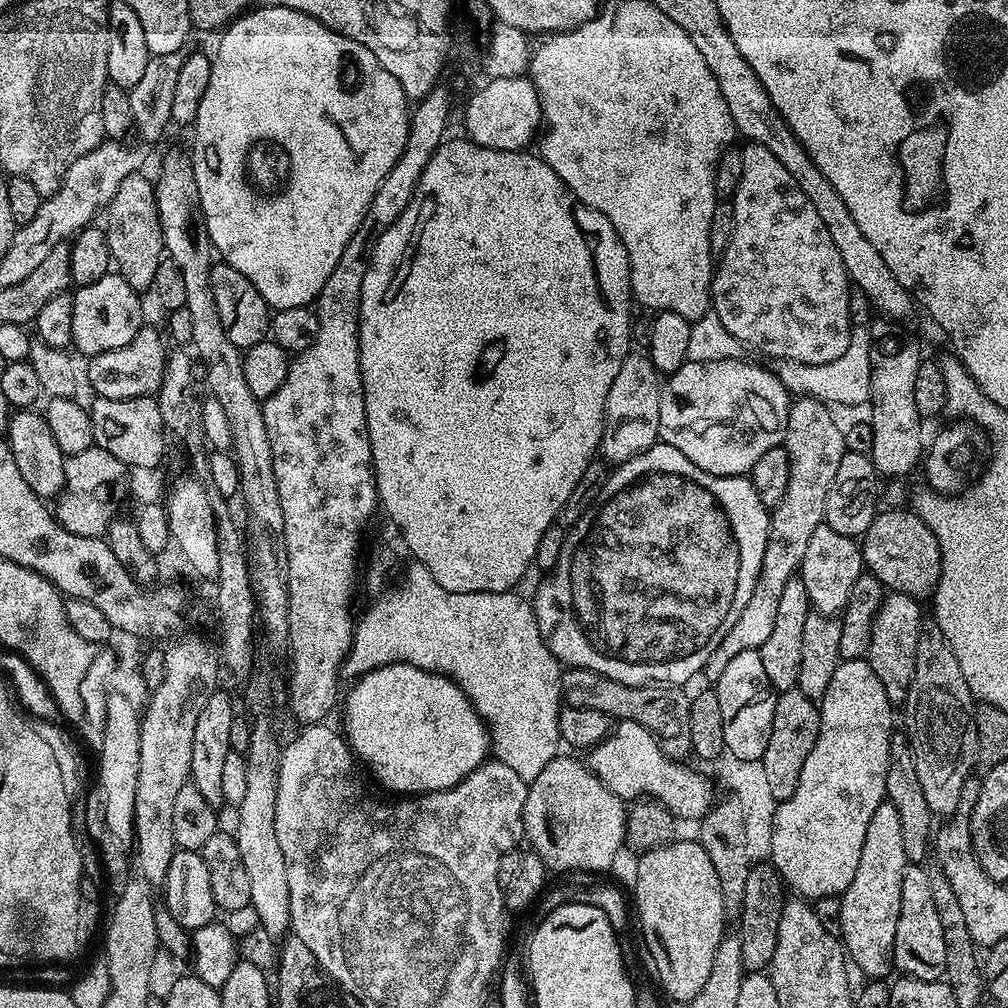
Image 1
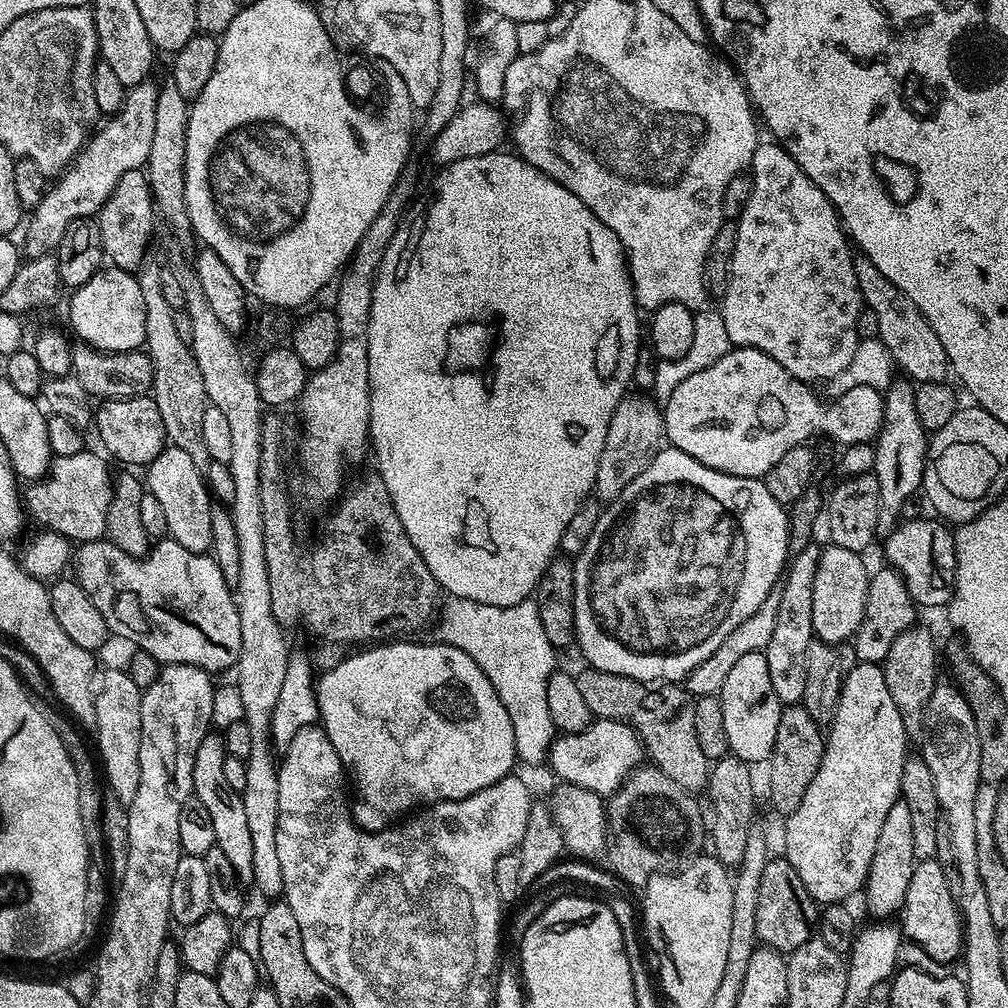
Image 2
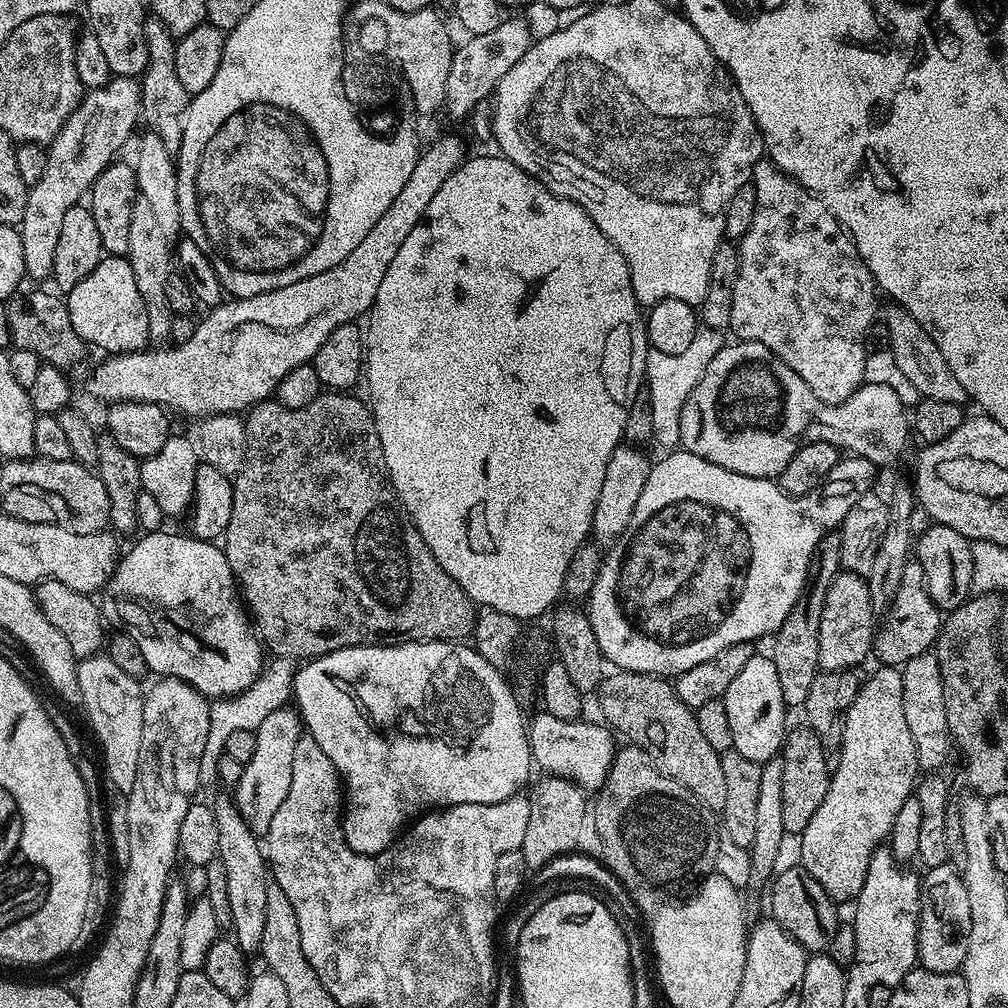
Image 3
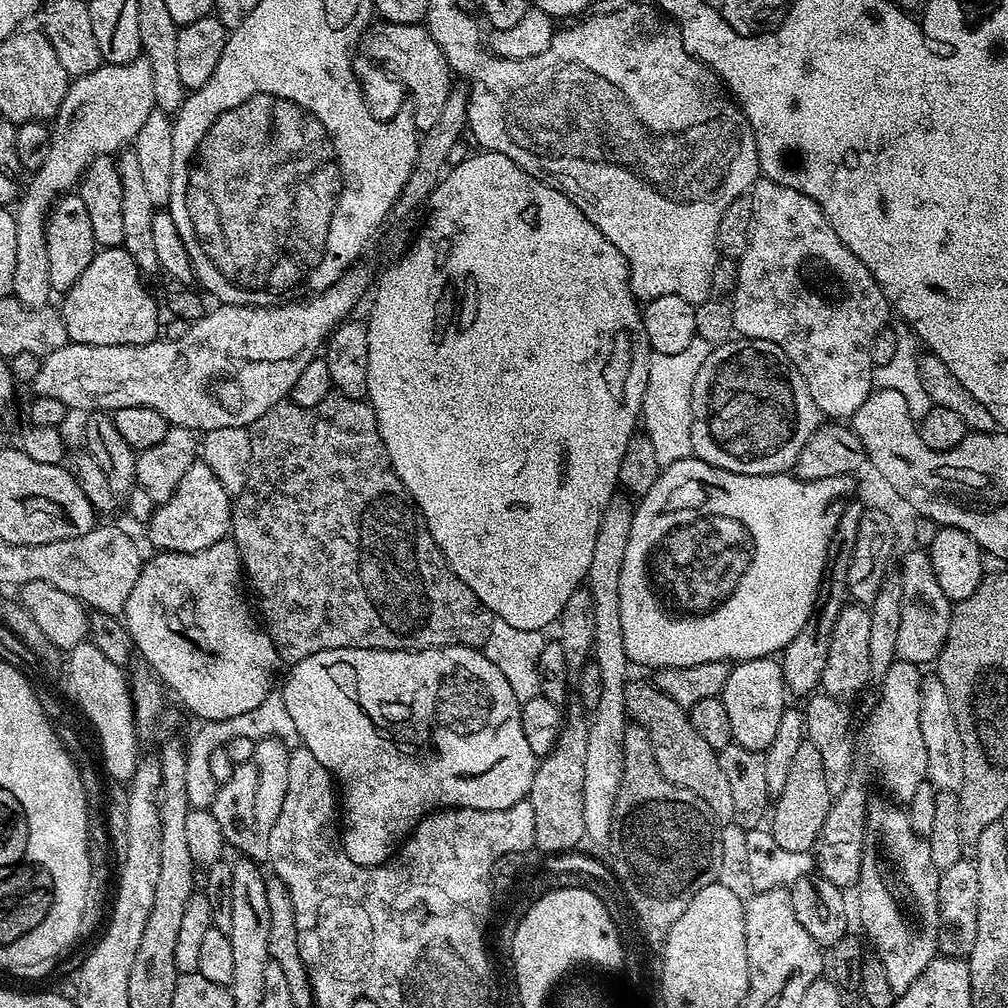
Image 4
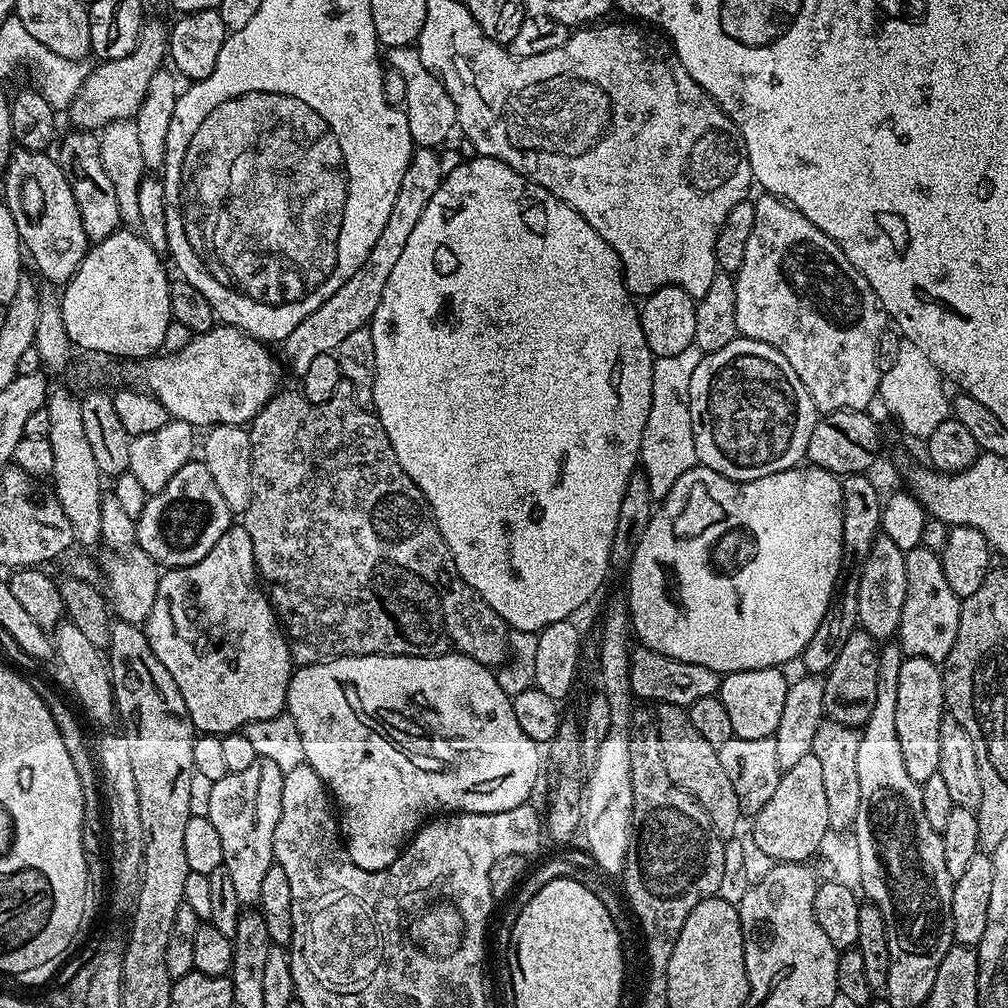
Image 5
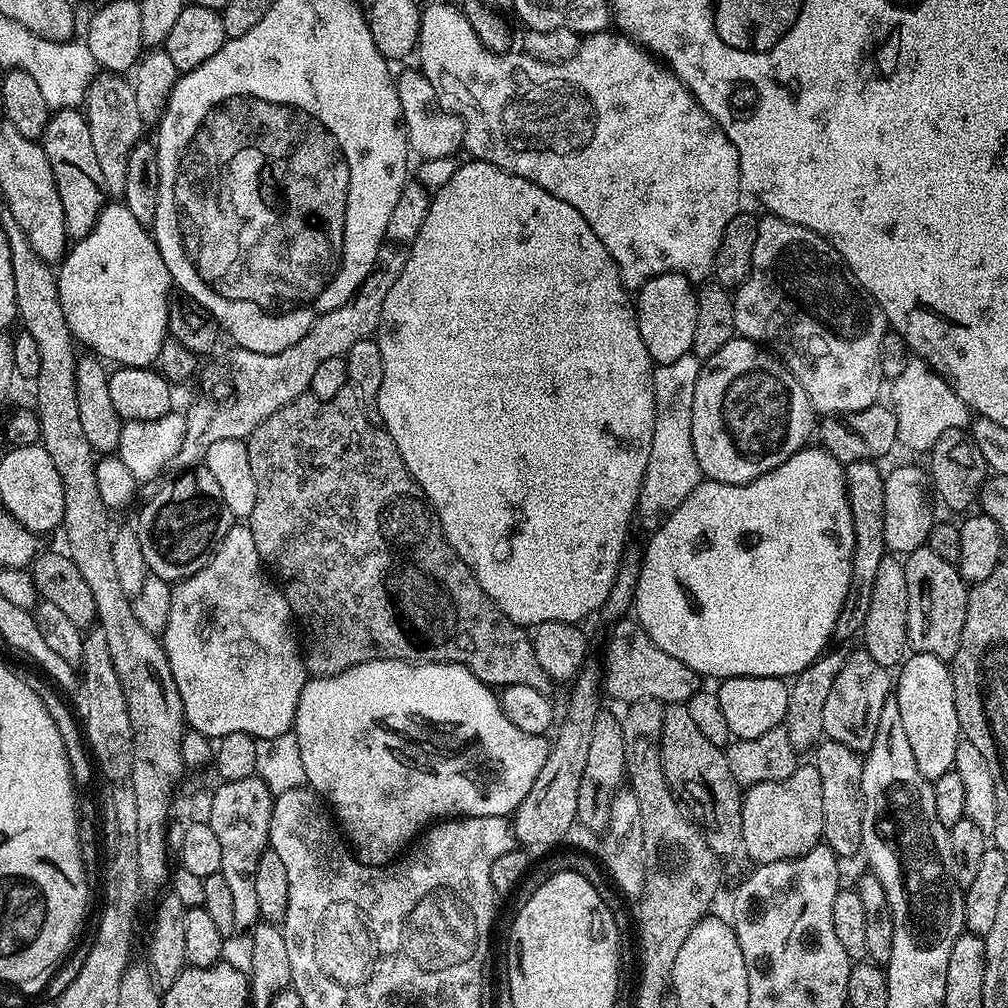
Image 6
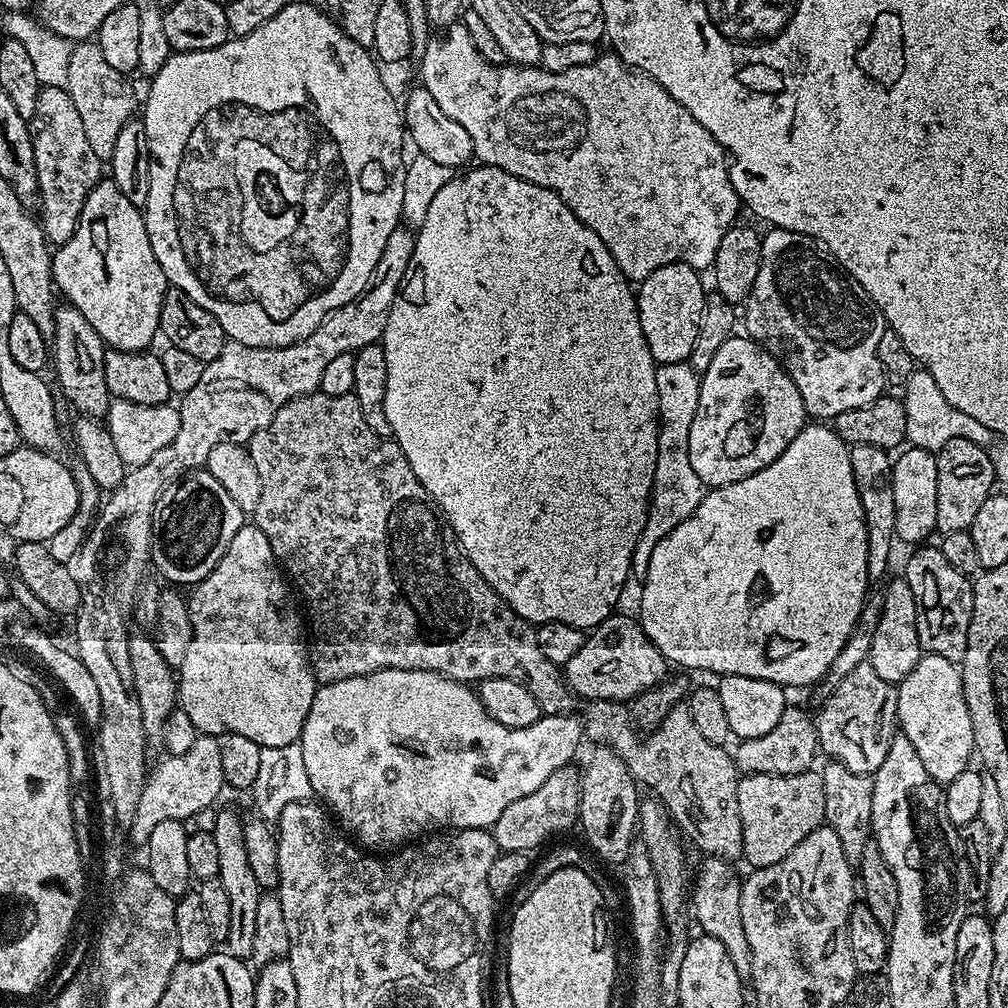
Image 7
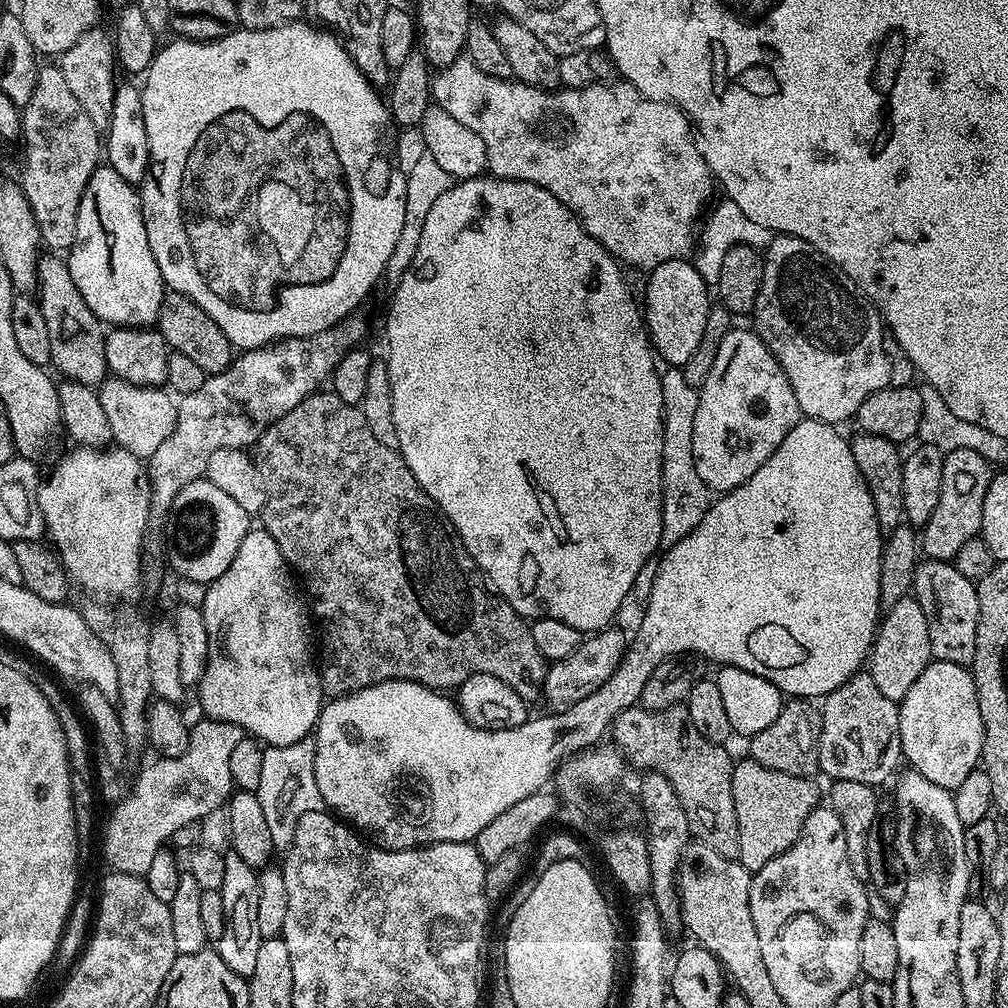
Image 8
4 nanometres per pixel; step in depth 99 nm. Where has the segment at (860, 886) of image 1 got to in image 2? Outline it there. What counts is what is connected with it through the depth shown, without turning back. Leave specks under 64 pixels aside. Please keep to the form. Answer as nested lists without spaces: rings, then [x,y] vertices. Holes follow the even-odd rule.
[[[898,799],[890,806],[886,822],[882,822],[878,846],[874,846],[874,862],[870,862],[868,880],[862,889],[864,904],[872,918],[892,918],[903,909],[906,890],[910,890],[910,874],[914,874],[917,863],[910,810],[904,800]]]

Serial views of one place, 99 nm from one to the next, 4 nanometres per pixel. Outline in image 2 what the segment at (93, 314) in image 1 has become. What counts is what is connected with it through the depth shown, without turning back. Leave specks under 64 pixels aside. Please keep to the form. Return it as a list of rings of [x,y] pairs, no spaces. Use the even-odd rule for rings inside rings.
[[[111,266],[101,267],[81,288],[71,293],[68,320],[79,339],[100,352],[135,352],[144,348],[146,302],[142,302],[140,281],[133,273]]]

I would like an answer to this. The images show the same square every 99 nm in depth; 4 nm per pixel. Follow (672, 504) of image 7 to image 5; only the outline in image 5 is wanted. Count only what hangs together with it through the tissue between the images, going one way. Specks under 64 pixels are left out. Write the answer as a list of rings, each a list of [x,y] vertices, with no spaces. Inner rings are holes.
[[[693,346],[682,350],[682,354],[655,357],[652,365],[652,401],[650,418],[646,418],[646,430],[642,430],[639,467],[644,468],[648,479],[648,492],[655,498],[670,494],[670,486],[686,474],[686,470],[697,467],[694,430],[690,422],[690,378],[701,358],[699,348]]]

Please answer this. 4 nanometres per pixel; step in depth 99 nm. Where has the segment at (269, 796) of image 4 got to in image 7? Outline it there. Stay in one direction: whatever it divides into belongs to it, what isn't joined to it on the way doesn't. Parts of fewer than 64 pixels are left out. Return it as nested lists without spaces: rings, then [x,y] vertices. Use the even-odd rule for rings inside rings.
[[[220,812],[216,816],[216,825],[210,828],[214,843],[218,846],[219,880],[226,886],[230,897],[230,934],[226,941],[226,951],[240,960],[247,961],[254,950],[254,930],[256,929],[256,912],[258,898],[262,889],[250,870],[250,861],[246,858],[246,838],[242,816],[236,812]]]

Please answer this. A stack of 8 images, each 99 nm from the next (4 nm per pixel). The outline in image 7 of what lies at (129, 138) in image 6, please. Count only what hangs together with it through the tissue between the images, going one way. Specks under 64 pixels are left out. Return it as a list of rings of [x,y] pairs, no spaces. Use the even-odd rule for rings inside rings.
[[[80,42],[73,47],[67,90],[74,106],[78,106],[82,126],[86,126],[86,139],[101,162],[111,161],[118,134],[122,134],[122,126],[126,126],[129,120],[133,119],[135,112],[132,111],[135,108],[137,111],[138,108],[136,92],[128,85],[128,80],[129,77],[125,73],[114,70],[114,66],[106,62],[99,44]]]

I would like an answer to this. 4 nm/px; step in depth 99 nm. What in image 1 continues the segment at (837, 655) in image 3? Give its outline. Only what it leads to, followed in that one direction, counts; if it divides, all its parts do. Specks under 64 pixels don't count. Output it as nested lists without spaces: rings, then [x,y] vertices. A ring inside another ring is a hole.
[[[823,523],[818,526],[818,530],[814,530],[810,542],[806,542],[806,554],[802,554],[798,574],[806,586],[806,594],[813,609],[825,612],[828,616],[836,616],[843,613],[850,598],[850,590],[854,590],[854,582],[858,582],[863,571],[865,571],[864,553],[861,545],[853,537],[838,534],[838,530]]]

